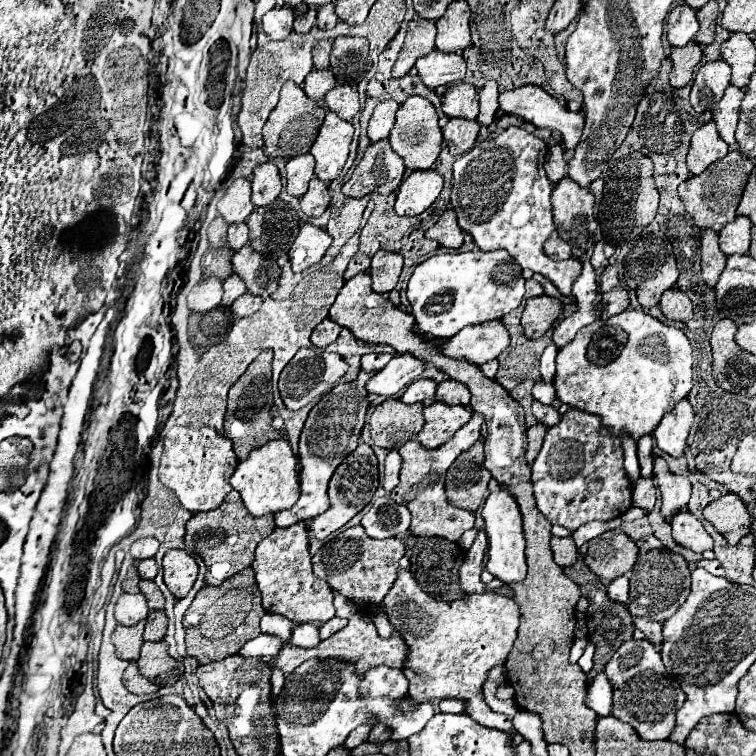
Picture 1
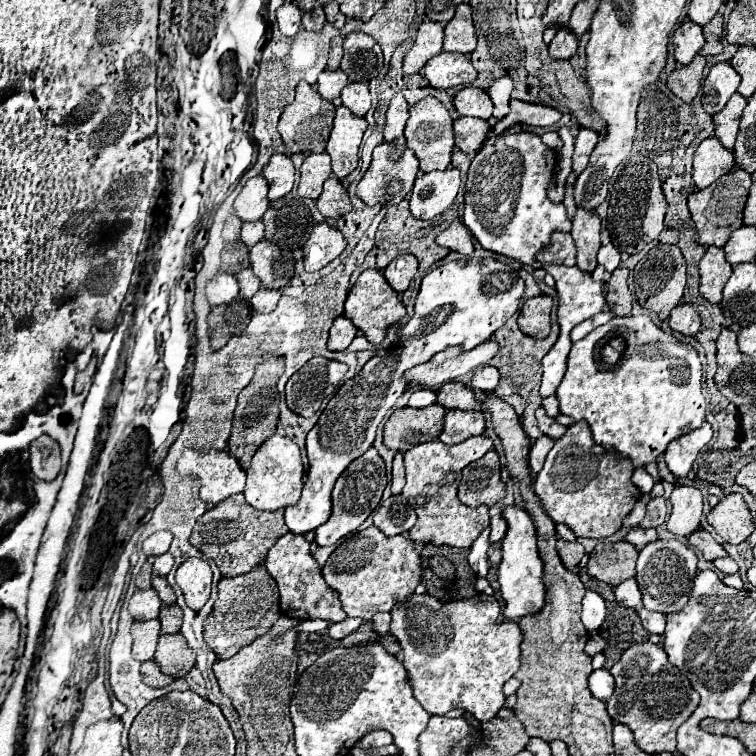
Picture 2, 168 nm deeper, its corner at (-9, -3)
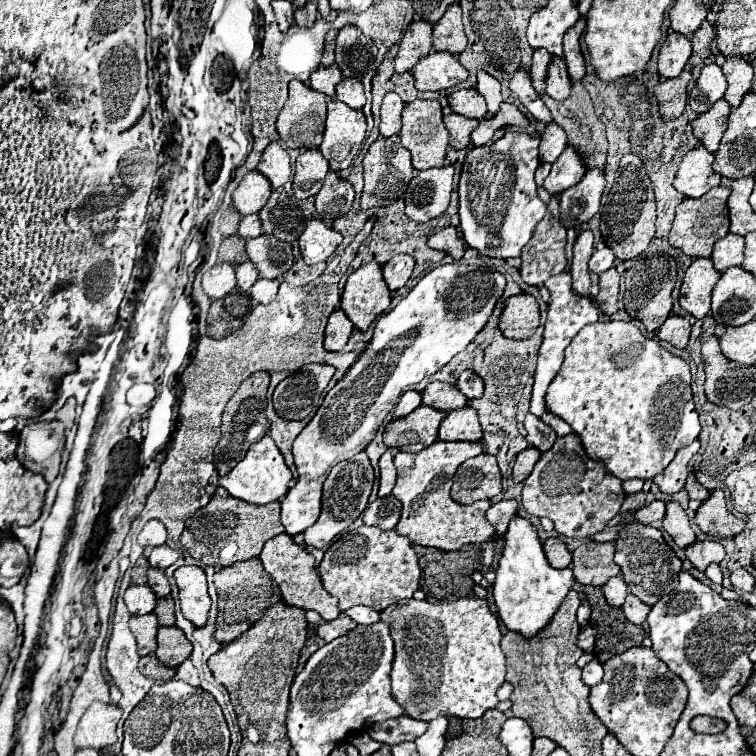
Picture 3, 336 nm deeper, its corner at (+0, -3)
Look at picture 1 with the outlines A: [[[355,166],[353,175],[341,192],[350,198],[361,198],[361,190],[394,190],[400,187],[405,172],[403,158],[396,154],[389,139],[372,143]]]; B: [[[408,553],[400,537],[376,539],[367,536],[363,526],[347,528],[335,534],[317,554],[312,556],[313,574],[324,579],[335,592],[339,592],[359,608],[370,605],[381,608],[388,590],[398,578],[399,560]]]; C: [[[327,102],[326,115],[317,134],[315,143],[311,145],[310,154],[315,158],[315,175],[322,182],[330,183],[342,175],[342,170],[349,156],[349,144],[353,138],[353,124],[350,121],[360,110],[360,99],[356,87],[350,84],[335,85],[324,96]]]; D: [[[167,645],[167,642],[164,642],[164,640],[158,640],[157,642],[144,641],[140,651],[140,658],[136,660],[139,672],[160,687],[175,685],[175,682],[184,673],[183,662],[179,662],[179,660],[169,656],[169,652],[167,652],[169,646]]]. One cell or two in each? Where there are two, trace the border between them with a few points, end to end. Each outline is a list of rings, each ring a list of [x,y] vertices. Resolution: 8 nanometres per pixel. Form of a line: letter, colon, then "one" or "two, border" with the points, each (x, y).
A: one
B: one
C: two, border (326, 109), (332, 109), (340, 117), (349, 121)
D: one

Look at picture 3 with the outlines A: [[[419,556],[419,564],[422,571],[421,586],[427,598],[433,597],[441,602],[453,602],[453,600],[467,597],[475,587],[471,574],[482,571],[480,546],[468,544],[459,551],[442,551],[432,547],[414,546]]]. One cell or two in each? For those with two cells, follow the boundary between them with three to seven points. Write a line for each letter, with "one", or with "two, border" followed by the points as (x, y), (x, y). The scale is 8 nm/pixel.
A: one

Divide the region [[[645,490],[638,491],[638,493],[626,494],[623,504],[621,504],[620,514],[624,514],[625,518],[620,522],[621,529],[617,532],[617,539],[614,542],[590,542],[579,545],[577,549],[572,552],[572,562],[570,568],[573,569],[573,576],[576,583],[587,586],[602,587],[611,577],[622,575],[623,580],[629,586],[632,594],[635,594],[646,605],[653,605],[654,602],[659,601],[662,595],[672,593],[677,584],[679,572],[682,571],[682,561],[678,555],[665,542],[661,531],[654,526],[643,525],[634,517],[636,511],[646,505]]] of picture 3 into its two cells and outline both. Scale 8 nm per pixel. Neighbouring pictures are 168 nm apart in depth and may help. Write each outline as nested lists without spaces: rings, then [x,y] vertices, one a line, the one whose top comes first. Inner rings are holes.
[[[644,491],[626,494],[621,504],[620,514],[624,514],[625,518],[620,522],[621,529],[617,532],[617,539],[614,541],[614,560],[615,564],[620,567],[620,575],[629,586],[630,592],[650,606],[659,601],[662,595],[675,590],[679,572],[682,571],[682,561],[667,545],[658,528],[656,529],[651,524],[643,525],[634,517],[636,511],[646,505]]]
[[[590,542],[572,552],[570,568],[576,583],[602,587],[611,577],[620,575],[614,560],[614,542]]]

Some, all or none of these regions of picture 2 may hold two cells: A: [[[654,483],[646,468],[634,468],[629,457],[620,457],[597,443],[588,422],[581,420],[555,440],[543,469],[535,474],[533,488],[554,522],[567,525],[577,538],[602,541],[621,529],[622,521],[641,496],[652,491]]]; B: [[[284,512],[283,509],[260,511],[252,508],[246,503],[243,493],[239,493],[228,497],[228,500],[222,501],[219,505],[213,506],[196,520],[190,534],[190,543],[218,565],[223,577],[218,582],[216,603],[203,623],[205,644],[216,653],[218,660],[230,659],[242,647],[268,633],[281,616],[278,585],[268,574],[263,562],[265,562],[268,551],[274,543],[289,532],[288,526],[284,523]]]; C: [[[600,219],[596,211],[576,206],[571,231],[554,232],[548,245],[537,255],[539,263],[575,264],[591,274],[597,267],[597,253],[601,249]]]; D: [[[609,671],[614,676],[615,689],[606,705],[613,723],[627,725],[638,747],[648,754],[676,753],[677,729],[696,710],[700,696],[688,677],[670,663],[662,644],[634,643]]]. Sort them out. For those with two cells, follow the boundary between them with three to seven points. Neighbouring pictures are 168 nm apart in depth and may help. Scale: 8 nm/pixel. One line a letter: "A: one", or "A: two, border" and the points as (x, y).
A: two, border (635, 468), (630, 479), (642, 494)
B: two, border (262, 563), (257, 564), (243, 574), (223, 578)
C: two, border (569, 232), (576, 250), (575, 264)
D: one

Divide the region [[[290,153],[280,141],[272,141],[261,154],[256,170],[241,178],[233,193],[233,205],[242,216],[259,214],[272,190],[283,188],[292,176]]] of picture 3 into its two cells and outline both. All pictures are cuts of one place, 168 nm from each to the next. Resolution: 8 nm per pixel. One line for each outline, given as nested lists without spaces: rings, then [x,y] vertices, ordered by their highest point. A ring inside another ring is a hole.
[[[272,141],[261,154],[256,171],[271,182],[272,190],[283,188],[292,176],[290,153],[280,141]]]
[[[253,170],[241,178],[239,187],[233,193],[233,205],[242,216],[259,214],[267,204],[272,192],[271,182],[259,171]]]

